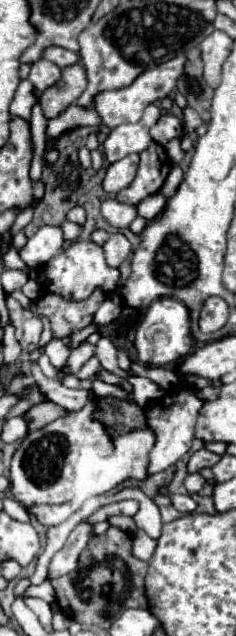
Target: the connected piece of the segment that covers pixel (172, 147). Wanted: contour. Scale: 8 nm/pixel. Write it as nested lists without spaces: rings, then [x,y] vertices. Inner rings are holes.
[[[173,139],[173,141],[169,141],[167,145],[165,145],[165,149],[167,149],[167,155],[169,155],[169,159],[171,159],[171,163],[181,163],[181,159],[185,157],[185,151],[181,149],[181,145],[179,145],[179,139]]]

